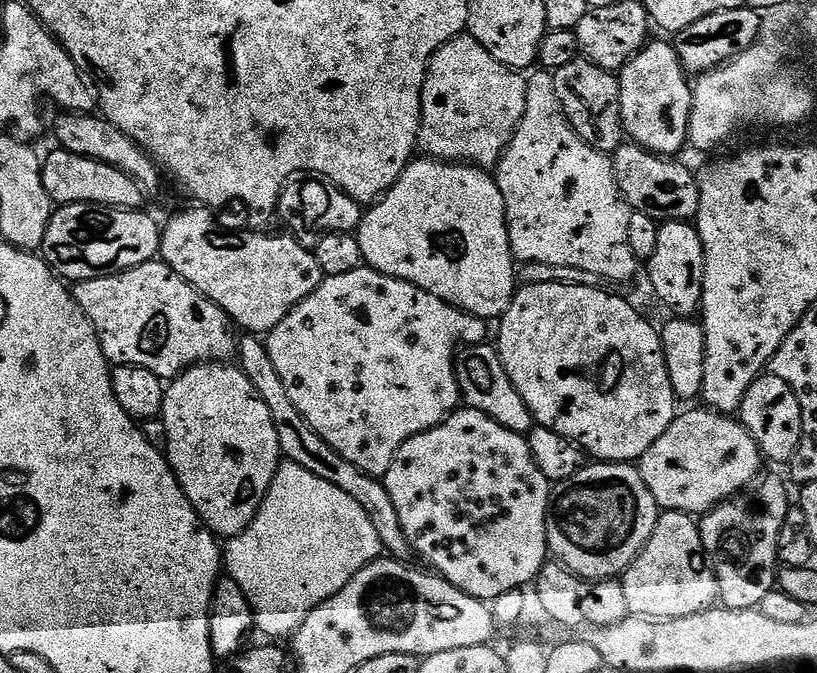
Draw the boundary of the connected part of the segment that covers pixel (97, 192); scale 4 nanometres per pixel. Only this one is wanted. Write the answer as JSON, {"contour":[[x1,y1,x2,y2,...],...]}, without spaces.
{"contour":[[55,150,49,156,43,157,42,182,46,186,46,194,57,205,66,204,98,204,101,208,140,208,143,205,145,189,140,187,140,183,134,178,130,178,122,170,110,166,106,162,98,162,90,158,82,158,78,154,70,154,63,150]]}

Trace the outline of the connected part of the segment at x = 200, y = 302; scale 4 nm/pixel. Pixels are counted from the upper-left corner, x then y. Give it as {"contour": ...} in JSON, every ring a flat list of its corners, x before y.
{"contour":[[159,258,125,272,75,281,70,291,90,318,109,365,133,364,171,382,195,364,228,362,237,355,238,336,228,315]]}

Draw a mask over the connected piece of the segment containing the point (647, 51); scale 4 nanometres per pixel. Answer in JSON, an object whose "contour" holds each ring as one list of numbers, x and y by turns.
{"contour":[[653,39,618,73,624,135,656,156,676,158,688,144,693,85,676,53,675,43]]}

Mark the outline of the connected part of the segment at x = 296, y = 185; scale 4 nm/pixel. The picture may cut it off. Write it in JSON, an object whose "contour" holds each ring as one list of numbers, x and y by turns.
{"contour":[[308,174,303,178,293,178,280,191,278,217,287,231,301,244,314,246,328,232,351,232,359,229,362,206,354,198,347,196,341,188,334,186,326,178]]}

